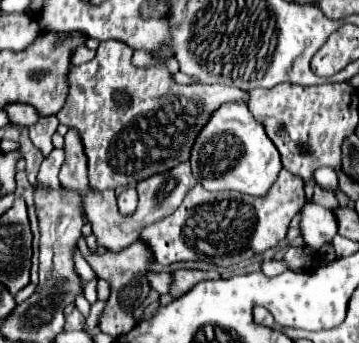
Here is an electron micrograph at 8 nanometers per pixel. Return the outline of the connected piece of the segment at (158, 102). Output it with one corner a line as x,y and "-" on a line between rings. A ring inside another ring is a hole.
100,42
96,58
88,64
72,66
70,74
68,74
70,94
66,98
62,112
58,112
56,116
62,124
80,130
84,150
86,150
86,156
90,160
88,162
90,164
90,190
134,186
144,178
168,172
174,166
188,162
192,144
196,142
202,128
208,124
212,114
222,104
228,104
228,102
248,104
248,92
244,92
240,88
222,86
222,84
180,86
180,84
172,82
170,72
164,66
156,66
156,68
148,68
148,70
134,68
130,62
132,52
134,50
122,42
-
114,90
128,90
128,94
132,96
132,104
128,108
114,106
114,100
112,100

